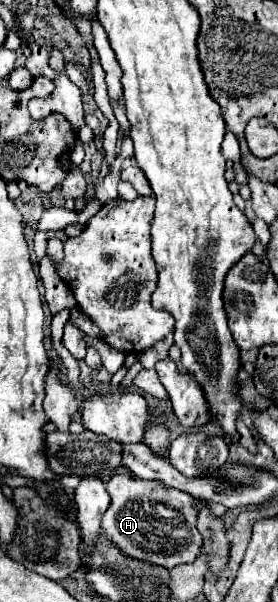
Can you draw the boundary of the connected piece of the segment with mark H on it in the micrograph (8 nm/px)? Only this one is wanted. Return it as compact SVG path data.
M114 476L106 490L112 498L106 514L102 516L104 534L128 556L152 562L162 568L174 568L178 564L194 562L200 554L200 532L196 530L196 508L194 496L186 494L182 498L182 512L172 510L178 498L174 498L174 490L166 490L158 480L140 480L128 476Z

